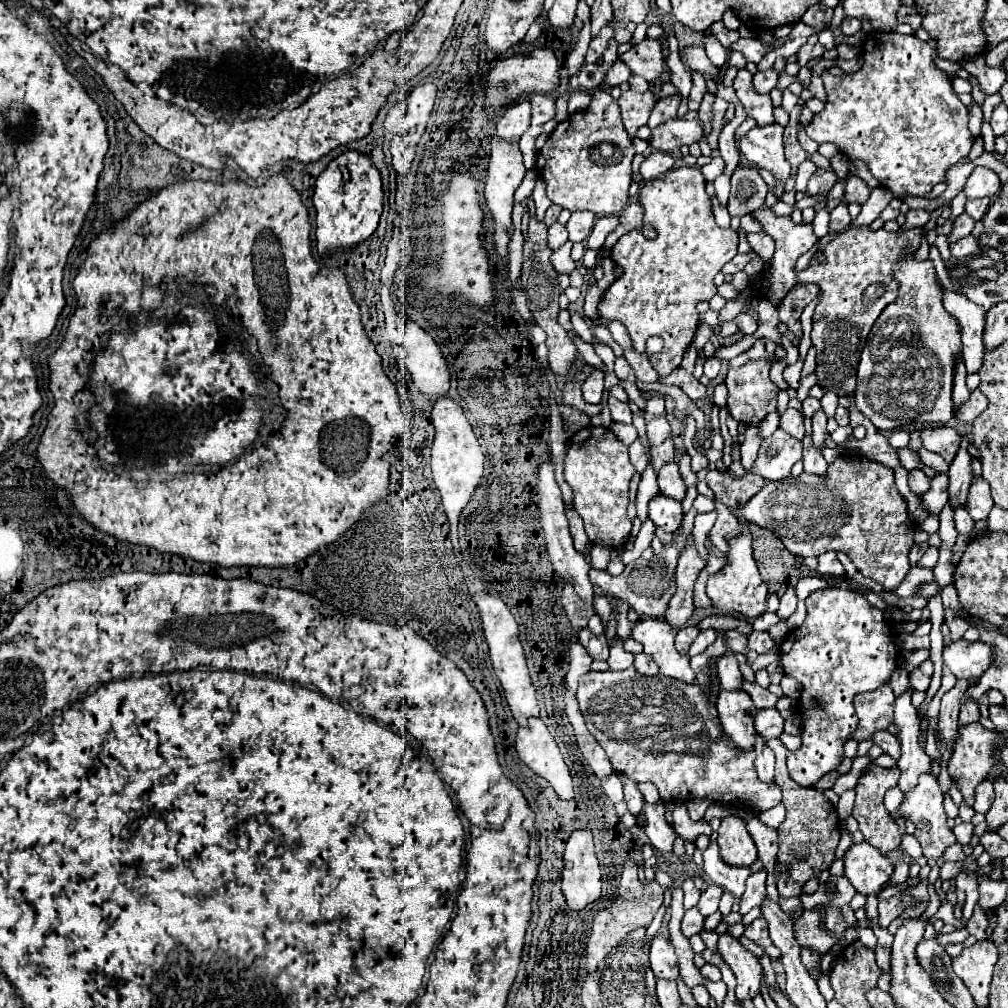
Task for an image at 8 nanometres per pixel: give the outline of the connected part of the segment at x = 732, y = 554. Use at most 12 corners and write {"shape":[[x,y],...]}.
{"shape":[[750,525],[728,539],[726,565],[708,577],[718,613],[766,611]]}

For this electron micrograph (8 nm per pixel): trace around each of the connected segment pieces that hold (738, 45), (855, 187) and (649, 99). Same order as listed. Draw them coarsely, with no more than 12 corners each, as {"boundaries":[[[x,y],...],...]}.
{"boundaries":[[[738,39],[730,45],[740,51],[746,61],[758,63],[774,45],[760,39]],[[860,177],[846,179],[848,203],[862,205],[870,197],[870,189]],[[650,91],[622,93],[626,133],[636,137],[636,129],[646,125],[656,99]]]}

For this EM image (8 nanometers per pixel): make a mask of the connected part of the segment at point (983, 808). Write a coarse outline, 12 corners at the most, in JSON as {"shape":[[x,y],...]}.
{"shape":[[988,779],[976,787],[976,813],[986,813],[994,799]]}

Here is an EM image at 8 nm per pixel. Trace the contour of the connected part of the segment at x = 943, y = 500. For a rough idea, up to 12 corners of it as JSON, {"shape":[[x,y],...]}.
{"shape":[[948,475],[934,477],[922,507],[940,515],[948,503]]}

